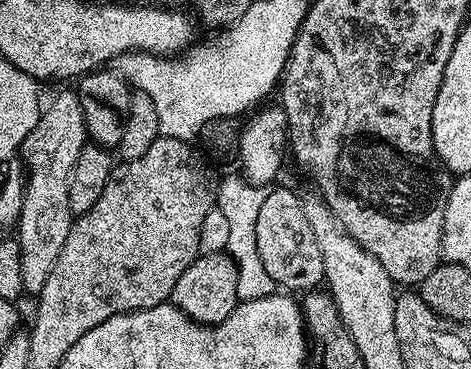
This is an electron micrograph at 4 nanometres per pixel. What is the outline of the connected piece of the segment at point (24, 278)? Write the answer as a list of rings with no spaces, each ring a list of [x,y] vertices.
[[[71,90],[61,92],[48,107],[46,104],[42,108],[37,125],[33,125],[33,133],[29,133],[29,137],[23,142],[21,158],[25,164],[25,186],[23,204],[18,212],[17,238],[21,253],[21,281],[28,296],[38,296],[45,285],[45,277],[49,277],[49,269],[53,269],[53,261],[57,261],[57,253],[61,253],[61,245],[65,245],[65,237],[69,237],[69,229],[73,222],[69,209],[69,177],[73,173],[73,165],[77,165],[77,153],[81,153],[88,141],[85,113],[81,113],[78,94]]]

